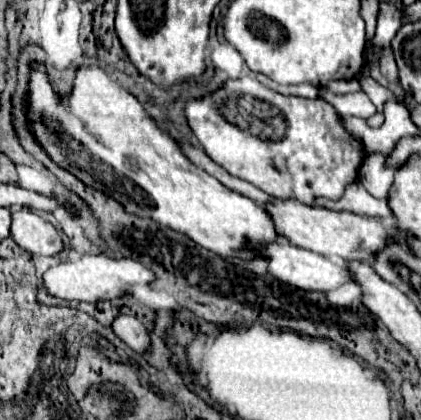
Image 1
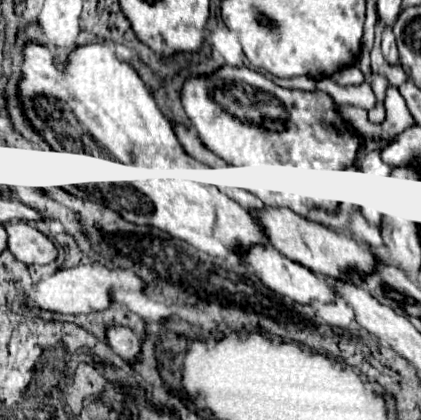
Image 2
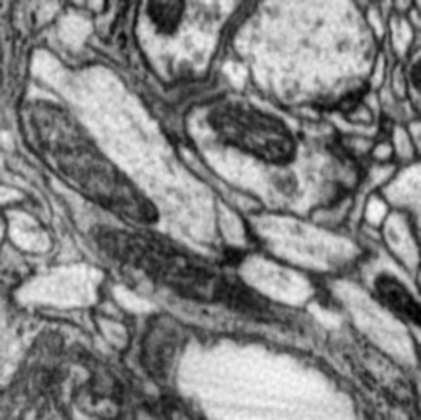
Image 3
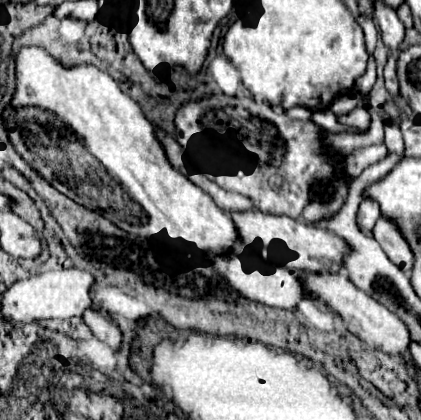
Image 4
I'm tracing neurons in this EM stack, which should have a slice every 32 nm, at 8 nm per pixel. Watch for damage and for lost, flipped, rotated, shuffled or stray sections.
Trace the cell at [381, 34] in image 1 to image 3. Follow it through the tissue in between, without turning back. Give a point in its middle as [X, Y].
[402, 30]

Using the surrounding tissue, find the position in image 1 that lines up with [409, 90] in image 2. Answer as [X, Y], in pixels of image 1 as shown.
[408, 101]

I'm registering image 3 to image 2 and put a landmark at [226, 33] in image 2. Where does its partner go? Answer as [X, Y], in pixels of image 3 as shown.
[237, 62]

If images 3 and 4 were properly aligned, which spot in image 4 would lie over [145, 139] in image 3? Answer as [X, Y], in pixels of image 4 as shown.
[139, 143]

